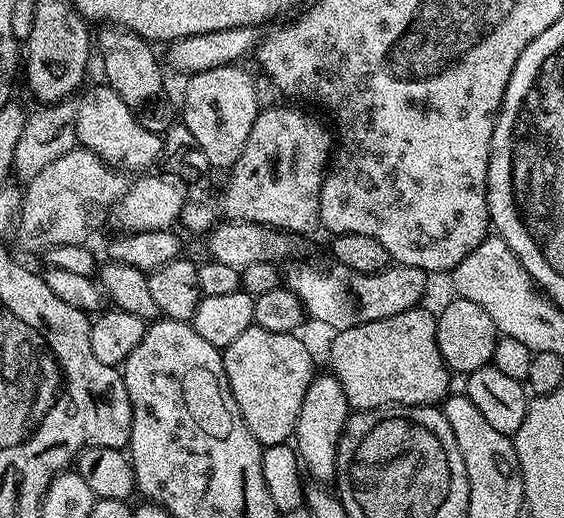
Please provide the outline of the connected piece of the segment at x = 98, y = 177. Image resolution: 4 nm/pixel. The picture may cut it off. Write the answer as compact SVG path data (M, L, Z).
M77 146L51 162L36 177L29 179L23 197L23 211L18 221L18 232L28 240L43 246L58 244L84 244L88 227L92 224L92 211L111 209L113 165L103 160L91 148Z

